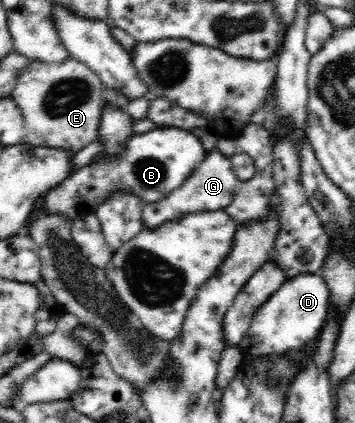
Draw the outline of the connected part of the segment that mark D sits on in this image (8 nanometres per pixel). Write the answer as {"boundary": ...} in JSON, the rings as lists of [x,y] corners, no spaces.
{"boundary":[[[298,274],[287,279],[278,292],[272,294],[254,314],[240,349],[246,356],[286,355],[309,348],[317,338],[331,307],[330,291],[320,274]]]}

